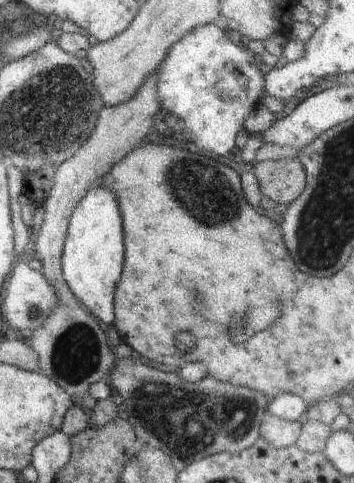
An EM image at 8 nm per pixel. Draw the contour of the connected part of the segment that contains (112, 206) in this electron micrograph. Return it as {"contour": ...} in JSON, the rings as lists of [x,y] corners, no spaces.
{"contour":[[[97,184],[75,206],[62,254],[62,275],[72,293],[105,324],[113,324],[115,284],[123,272],[123,225],[120,204],[106,185]]]}

